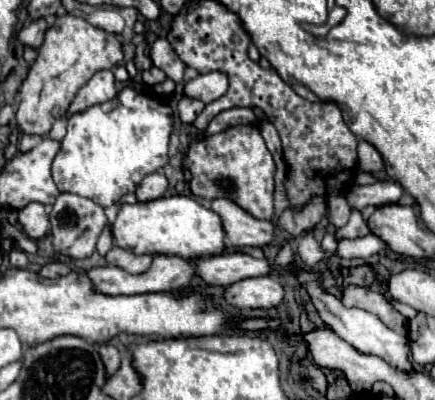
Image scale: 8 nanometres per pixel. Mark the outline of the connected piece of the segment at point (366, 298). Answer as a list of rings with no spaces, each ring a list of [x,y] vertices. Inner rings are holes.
[[[348,286],[342,292],[342,304],[346,308],[362,308],[366,312],[372,312],[394,332],[400,332],[402,336],[408,334],[408,320],[378,290],[362,288],[362,286]]]

